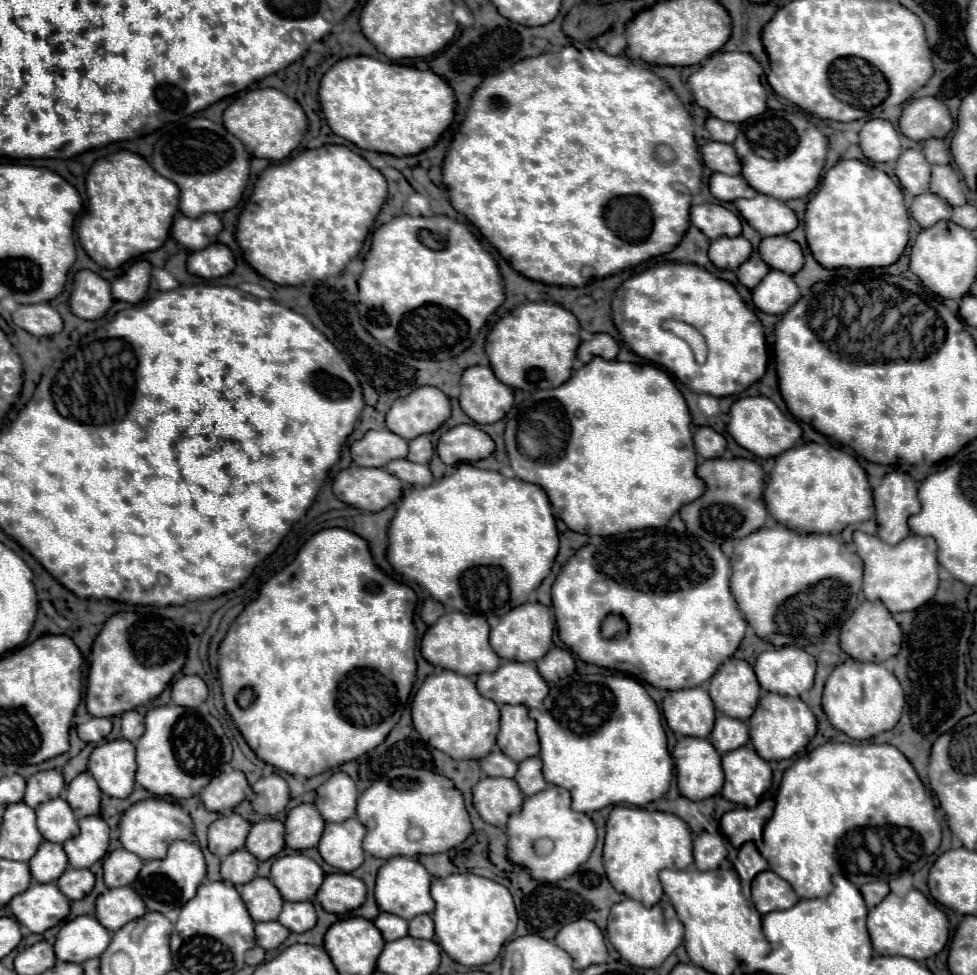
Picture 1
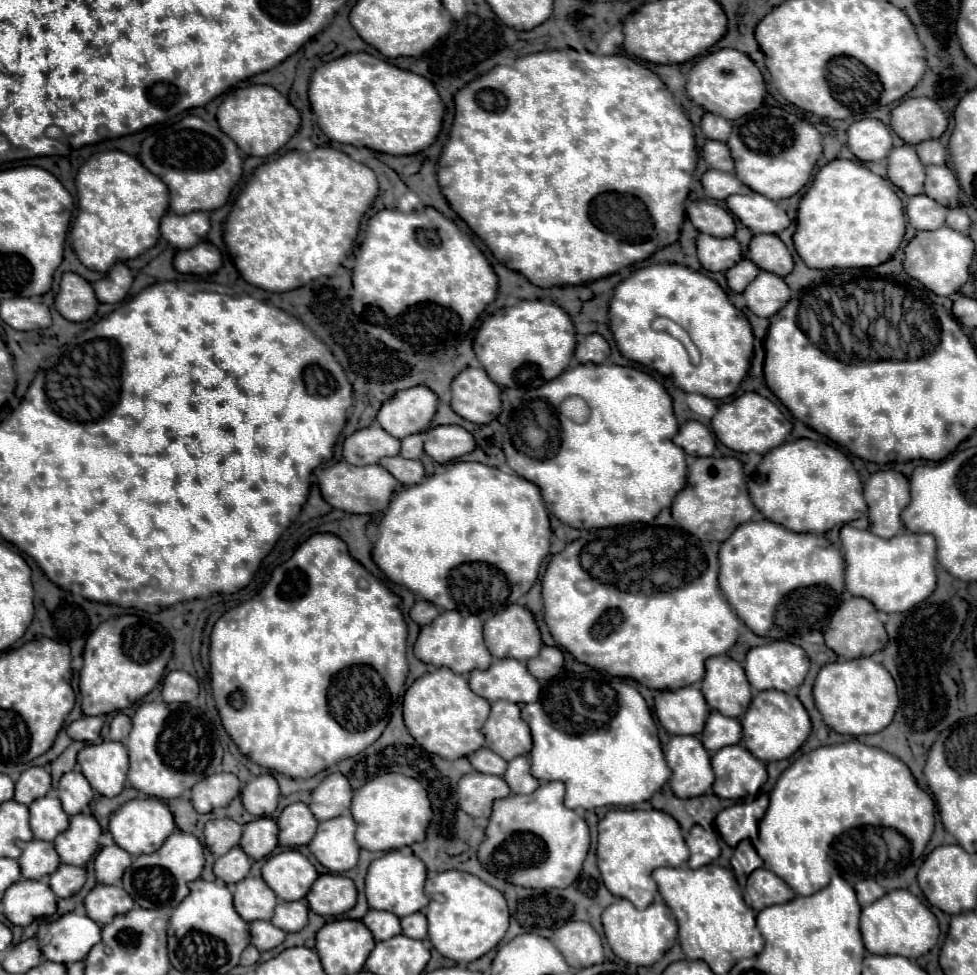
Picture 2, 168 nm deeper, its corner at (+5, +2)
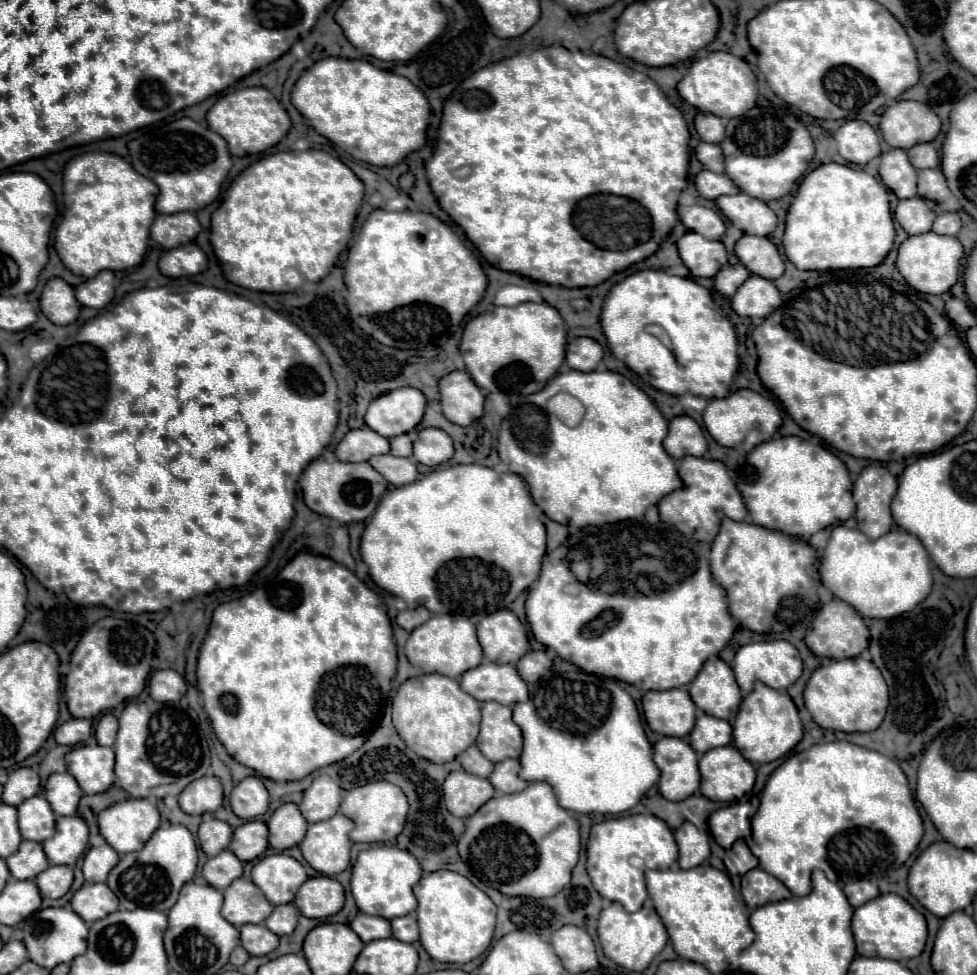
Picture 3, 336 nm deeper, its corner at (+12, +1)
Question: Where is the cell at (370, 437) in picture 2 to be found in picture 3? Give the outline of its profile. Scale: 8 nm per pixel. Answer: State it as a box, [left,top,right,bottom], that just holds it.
[336,428,390,462]

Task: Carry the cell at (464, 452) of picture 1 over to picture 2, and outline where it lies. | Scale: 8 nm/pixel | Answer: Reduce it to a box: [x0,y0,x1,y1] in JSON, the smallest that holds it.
[423,425,475,463]

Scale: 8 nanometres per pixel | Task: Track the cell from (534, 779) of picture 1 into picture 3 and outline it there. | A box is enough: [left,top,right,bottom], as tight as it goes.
[490,760,528,794]

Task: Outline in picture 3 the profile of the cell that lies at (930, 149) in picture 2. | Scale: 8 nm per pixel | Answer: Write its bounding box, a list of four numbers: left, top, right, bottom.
[906,144,940,168]

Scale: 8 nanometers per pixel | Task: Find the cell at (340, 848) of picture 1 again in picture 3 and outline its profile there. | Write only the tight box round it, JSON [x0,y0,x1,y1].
[300,814,354,876]

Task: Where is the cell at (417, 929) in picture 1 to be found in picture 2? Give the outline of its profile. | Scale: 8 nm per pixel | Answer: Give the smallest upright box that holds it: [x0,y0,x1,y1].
[401,913,427,939]

